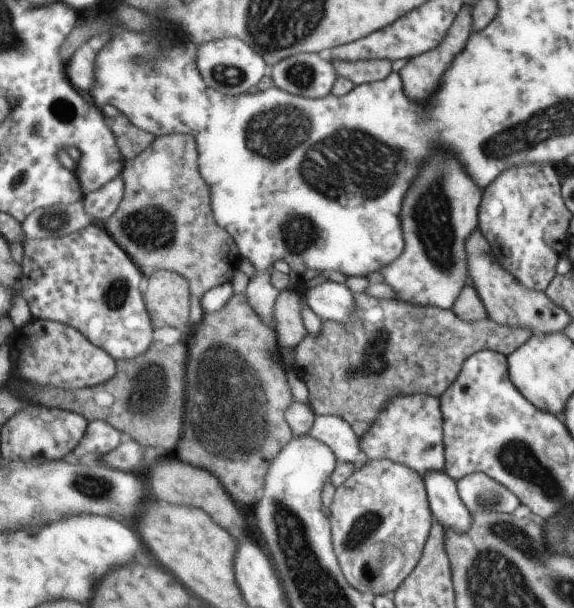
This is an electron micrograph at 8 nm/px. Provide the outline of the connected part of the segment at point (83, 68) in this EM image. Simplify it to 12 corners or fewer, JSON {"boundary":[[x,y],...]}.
{"boundary":[[91,39],[71,57],[67,73],[79,91],[95,85],[95,57],[107,41]]}

